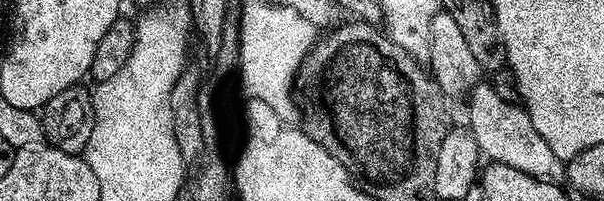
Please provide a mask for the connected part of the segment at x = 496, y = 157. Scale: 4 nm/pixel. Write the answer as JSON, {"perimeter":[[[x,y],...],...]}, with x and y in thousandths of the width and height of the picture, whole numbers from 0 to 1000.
{"perimeter":[[[810,408],[788,418],[773,483],[773,512],[773,632],[805,801],[853,826],[853,846],[866,846],[866,866],[879,866],[879,886],[892,886],[892,905],[929,915],[937,891],[937,821],[925,786],[919,786],[912,726],[906,726],[906,706],[899,706],[899,682],[892,672],[892,647],[879,627],[879,587],[861,512],[848,517],[826,488]]]}

